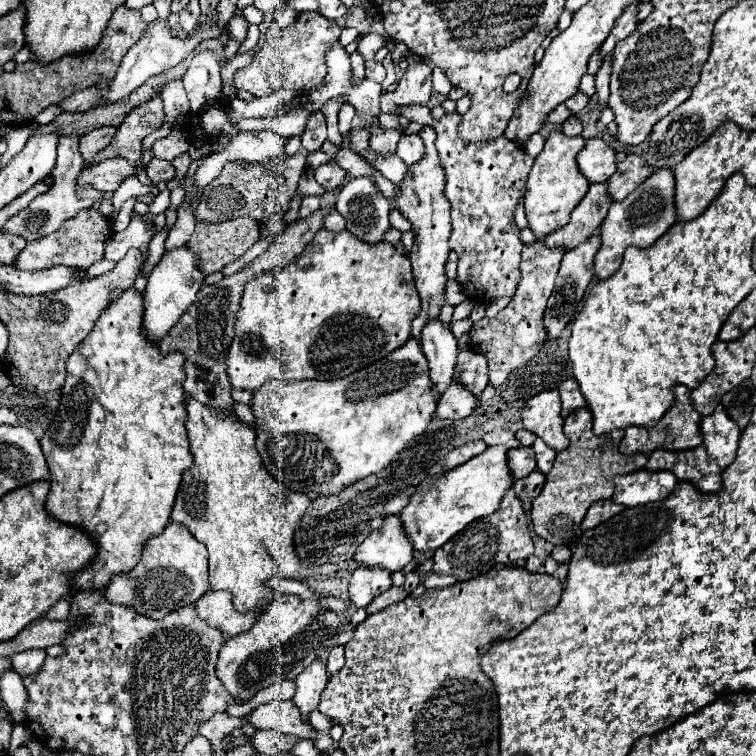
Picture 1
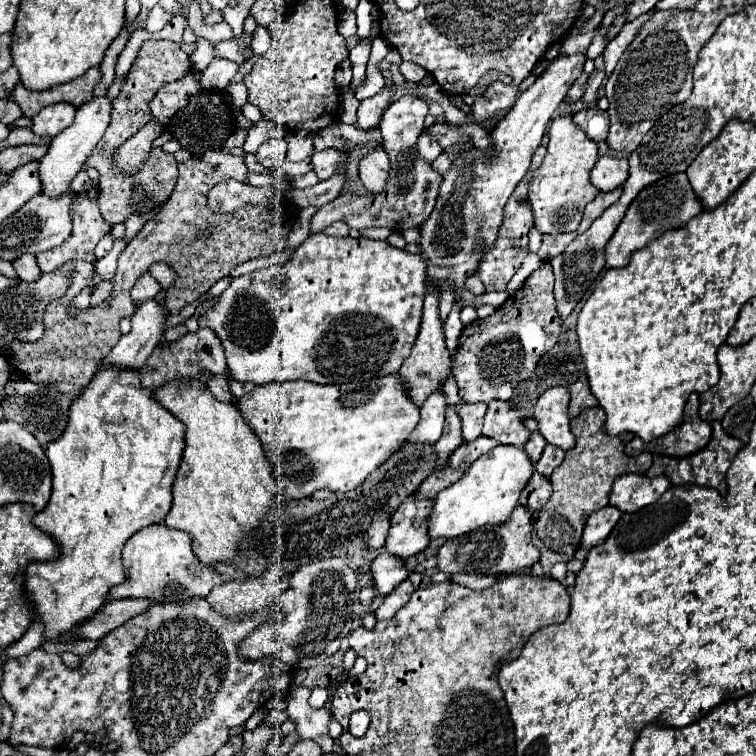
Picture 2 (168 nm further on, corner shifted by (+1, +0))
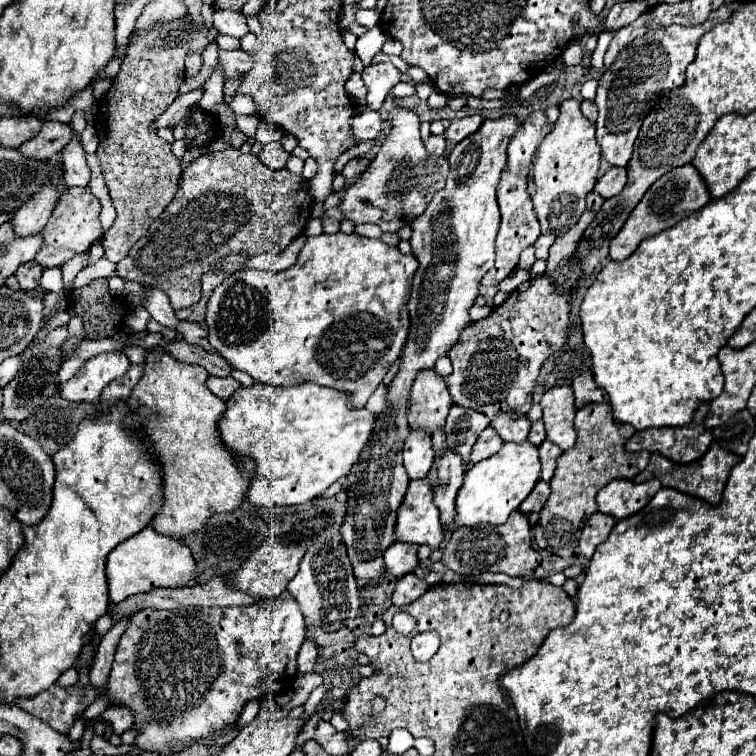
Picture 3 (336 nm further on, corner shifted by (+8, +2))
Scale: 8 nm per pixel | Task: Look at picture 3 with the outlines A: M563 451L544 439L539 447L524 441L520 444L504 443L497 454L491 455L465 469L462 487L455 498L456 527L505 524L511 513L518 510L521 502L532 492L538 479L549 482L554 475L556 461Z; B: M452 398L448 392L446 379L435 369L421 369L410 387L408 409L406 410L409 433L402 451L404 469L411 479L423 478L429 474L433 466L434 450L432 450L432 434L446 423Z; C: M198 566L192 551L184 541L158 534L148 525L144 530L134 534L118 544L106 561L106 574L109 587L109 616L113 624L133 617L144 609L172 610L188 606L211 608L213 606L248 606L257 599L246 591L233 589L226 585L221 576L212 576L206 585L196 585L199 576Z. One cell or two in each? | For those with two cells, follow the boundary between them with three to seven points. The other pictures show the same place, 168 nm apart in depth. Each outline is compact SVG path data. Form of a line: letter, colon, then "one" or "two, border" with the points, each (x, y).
A: two, border (538, 447), (539, 463), (540, 478)
B: two, border (409, 427), (421, 428), (431, 435)
C: two, border (195, 585), (153, 587), (147, 591), (134, 593), (120, 601), (111, 603)

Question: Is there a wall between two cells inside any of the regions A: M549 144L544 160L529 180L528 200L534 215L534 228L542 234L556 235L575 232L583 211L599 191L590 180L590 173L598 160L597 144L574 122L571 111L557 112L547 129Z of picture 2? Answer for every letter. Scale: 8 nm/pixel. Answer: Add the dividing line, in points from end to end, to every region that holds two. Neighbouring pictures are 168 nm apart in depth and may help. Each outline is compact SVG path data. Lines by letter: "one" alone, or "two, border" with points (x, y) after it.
A: one

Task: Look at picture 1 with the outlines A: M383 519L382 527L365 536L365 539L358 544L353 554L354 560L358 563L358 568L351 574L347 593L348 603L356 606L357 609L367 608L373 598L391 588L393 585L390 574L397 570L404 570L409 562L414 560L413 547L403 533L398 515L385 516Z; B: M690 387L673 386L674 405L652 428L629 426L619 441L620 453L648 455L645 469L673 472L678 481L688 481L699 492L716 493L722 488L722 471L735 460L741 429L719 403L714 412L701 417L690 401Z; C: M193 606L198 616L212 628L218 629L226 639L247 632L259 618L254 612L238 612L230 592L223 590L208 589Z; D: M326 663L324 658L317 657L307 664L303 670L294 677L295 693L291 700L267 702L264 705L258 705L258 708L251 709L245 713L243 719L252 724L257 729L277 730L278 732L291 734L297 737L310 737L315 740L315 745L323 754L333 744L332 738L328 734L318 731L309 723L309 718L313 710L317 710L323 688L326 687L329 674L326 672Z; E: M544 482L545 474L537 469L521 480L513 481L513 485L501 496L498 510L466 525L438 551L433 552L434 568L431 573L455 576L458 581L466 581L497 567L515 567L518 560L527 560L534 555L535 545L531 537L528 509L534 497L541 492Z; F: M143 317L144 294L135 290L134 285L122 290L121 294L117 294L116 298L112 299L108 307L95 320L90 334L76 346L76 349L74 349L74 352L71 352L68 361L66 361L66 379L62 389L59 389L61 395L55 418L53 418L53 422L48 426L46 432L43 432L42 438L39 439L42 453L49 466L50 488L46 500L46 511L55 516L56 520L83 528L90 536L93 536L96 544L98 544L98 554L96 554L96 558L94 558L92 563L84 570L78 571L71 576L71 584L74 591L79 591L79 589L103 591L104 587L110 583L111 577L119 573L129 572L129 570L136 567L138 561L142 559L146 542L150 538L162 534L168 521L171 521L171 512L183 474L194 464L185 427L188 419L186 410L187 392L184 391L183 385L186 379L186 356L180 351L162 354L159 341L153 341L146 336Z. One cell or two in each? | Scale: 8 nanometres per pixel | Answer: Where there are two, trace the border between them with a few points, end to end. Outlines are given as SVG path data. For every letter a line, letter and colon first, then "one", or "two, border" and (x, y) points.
A: two, border (358, 567), (361, 565), (371, 569), (382, 568), (390, 573)
B: two, border (701, 417), (698, 420), (701, 441), (697, 445), (678, 450), (657, 448), (648, 455)
C: one
D: two, border (291, 700), (299, 711), (300, 717), (308, 723)
E: two, border (511, 486), (514, 494), (527, 510)
F: one

